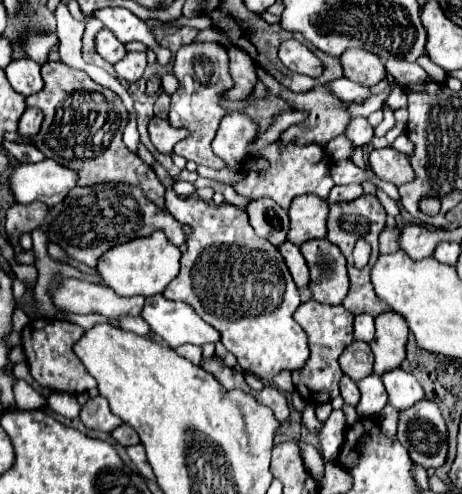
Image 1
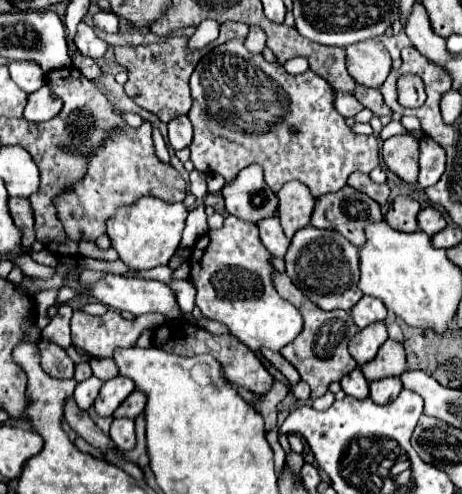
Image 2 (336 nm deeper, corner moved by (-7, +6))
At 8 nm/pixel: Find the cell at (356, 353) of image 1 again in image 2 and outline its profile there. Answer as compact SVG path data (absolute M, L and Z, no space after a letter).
M375 322L369 324L367 328L359 330L351 340L349 340L349 352L357 360L357 364L365 364L375 358L377 350L383 346L387 340L387 328L385 322Z

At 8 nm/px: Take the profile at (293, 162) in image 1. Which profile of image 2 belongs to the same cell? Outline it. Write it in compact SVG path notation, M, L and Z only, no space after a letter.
M237 38L217 46L203 60L199 60L191 76L189 84L193 106L187 116L195 130L189 146L195 170L203 174L221 174L225 182L231 182L245 166L259 164L265 172L265 182L273 192L279 192L289 180L299 180L311 190L313 198L319 198L343 188L351 172L359 170L369 174L377 168L377 138L373 134L355 136L351 132L343 116L335 112L333 90L327 80L319 78L313 70L291 76L281 64L267 62L263 54L251 54L243 42L245 40Z

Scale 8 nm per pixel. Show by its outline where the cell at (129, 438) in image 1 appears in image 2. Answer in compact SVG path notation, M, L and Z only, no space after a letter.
M133 390L133 394L127 396L127 400L115 410L113 418L137 418L145 410L145 394L141 390Z

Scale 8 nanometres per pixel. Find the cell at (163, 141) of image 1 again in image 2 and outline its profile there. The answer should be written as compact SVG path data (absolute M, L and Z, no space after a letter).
M177 116L169 122L169 144L173 150L181 150L189 146L193 140L193 128L187 116Z

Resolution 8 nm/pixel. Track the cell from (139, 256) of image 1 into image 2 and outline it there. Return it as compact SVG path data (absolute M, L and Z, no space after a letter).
M139 198L135 206L125 206L111 216L107 222L107 236L111 238L111 246L119 252L119 258L135 268L135 270L149 270L161 264L169 264L173 258L179 242L181 232L185 228L187 208L183 202L161 202L159 198Z

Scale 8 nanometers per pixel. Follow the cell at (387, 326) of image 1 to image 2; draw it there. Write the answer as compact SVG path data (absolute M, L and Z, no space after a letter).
M387 340L379 348L377 356L361 366L361 372L369 382L387 376L401 376L403 370L405 370L405 348L393 340Z

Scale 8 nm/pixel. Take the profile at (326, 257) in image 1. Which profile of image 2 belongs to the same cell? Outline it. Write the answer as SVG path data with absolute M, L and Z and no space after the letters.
M305 226L295 232L285 254L285 270L291 282L321 310L351 310L363 296L359 290L359 250L335 230Z

